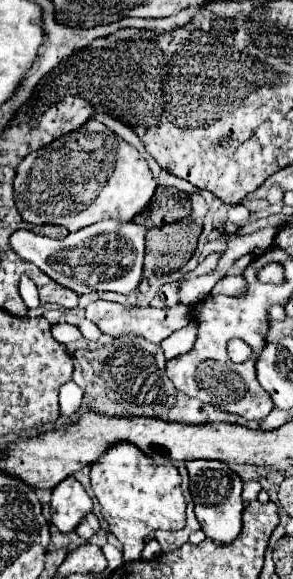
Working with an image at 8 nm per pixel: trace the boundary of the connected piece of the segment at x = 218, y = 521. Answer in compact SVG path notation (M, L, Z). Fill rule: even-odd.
M192 460L186 464L190 474L190 492L196 504L196 518L204 534L212 540L232 542L242 528L242 480L222 462L214 460Z

